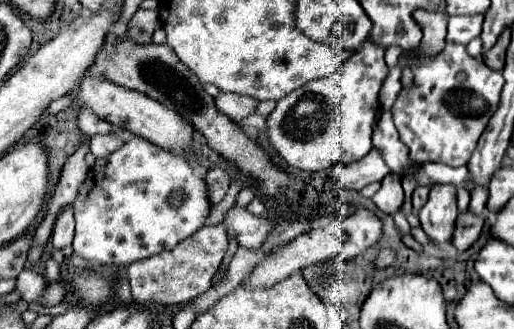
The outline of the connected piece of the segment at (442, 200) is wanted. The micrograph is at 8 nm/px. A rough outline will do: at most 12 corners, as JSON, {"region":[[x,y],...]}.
{"region":[[431,184],[419,210],[421,228],[449,242],[457,214],[457,186]]}

